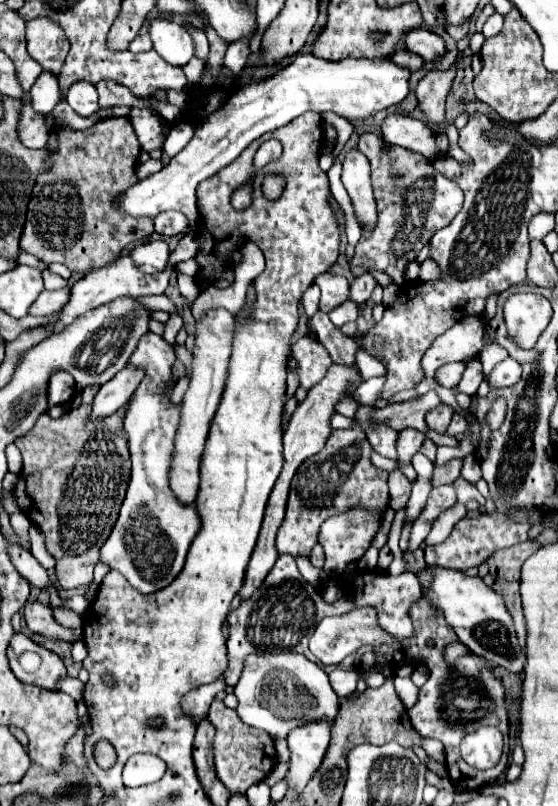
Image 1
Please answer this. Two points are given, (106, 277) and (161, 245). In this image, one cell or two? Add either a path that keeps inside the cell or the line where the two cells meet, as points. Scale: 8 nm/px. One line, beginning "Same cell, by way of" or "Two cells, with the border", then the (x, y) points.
Two cells, with the border (128, 255), (128, 257), (130, 257), (130, 259), (135, 263), (137, 270), (145, 274), (161, 273), (166, 268), (168, 262)

